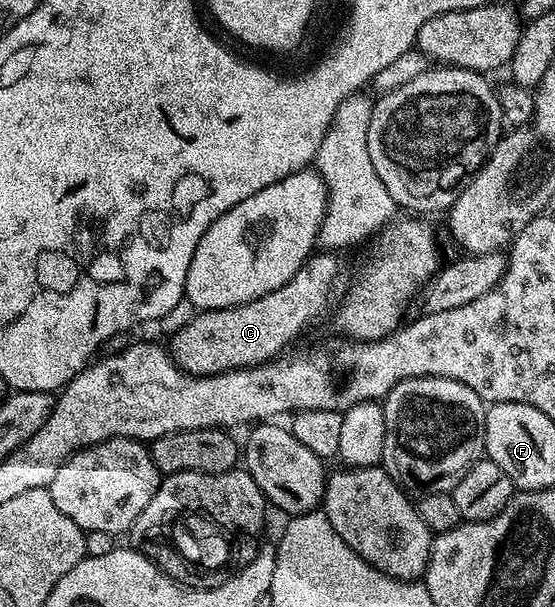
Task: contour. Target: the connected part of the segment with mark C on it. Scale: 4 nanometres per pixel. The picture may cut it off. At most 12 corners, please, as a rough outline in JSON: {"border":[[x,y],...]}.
{"border":[[332,252],[241,306],[171,335],[194,378],[281,357],[345,289]]}

